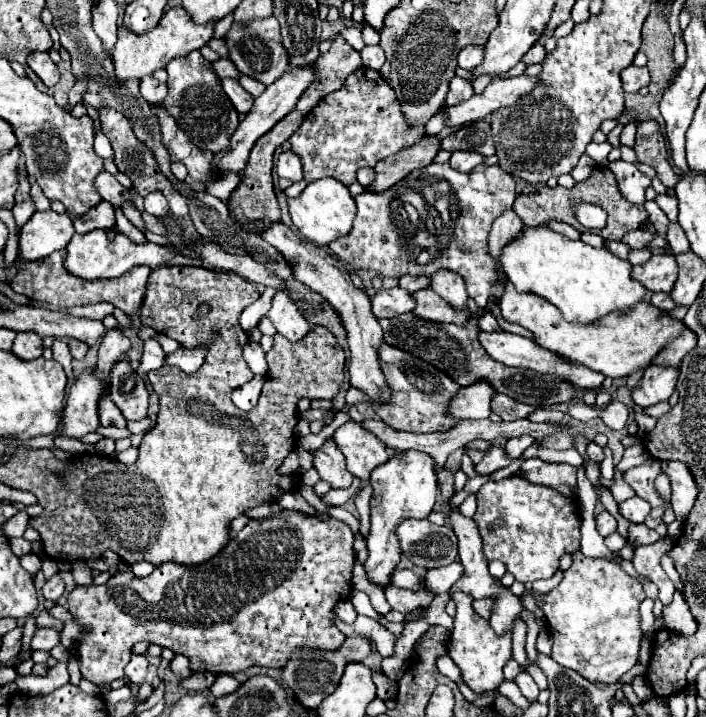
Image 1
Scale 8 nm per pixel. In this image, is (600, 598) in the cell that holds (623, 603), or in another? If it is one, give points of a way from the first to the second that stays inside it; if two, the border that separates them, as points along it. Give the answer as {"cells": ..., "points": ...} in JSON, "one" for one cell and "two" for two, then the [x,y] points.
{"cells":"one","points":[[612,604]]}

